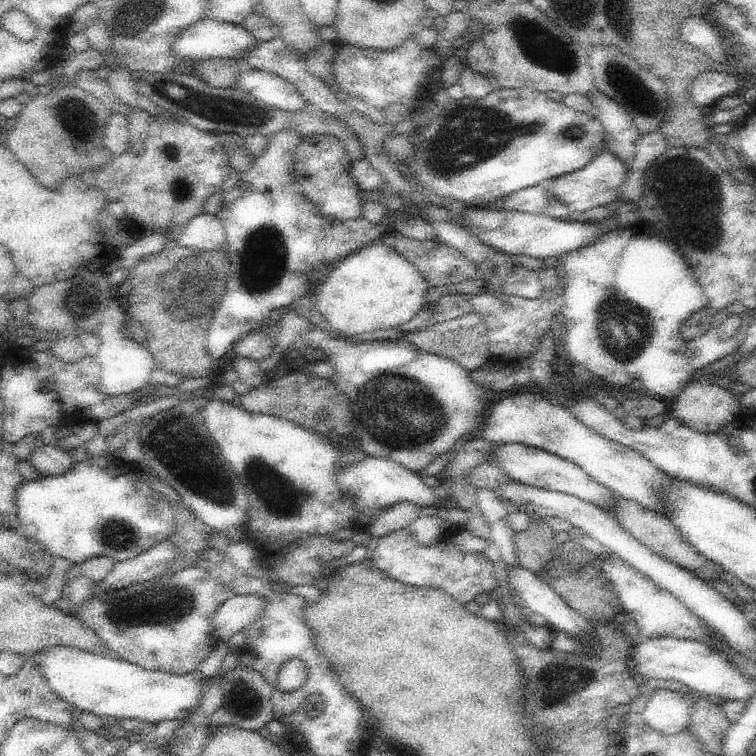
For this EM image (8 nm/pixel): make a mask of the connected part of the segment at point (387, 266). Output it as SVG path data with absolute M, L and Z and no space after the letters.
M380 240L343 259L334 265L324 278L324 284L314 293L316 302L312 306L324 316L326 326L335 332L342 332L345 336L352 337L373 330L399 328L402 324L410 322L420 310L426 308L424 306L428 306L429 300L434 297L429 284L416 265L408 262L404 256Z

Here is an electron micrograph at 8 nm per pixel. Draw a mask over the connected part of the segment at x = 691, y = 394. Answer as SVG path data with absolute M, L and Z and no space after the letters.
M687 384L674 399L671 412L697 431L722 430L743 412L739 398L719 384Z

